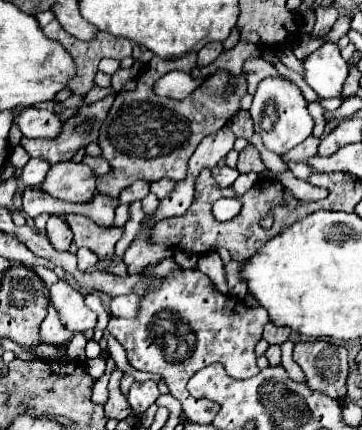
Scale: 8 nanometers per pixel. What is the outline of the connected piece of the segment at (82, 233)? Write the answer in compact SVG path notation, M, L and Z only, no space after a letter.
M65 215L73 231L73 243L77 247L91 249L101 261L109 261L115 257L115 243L121 239L121 227L99 227L89 217L83 215Z

